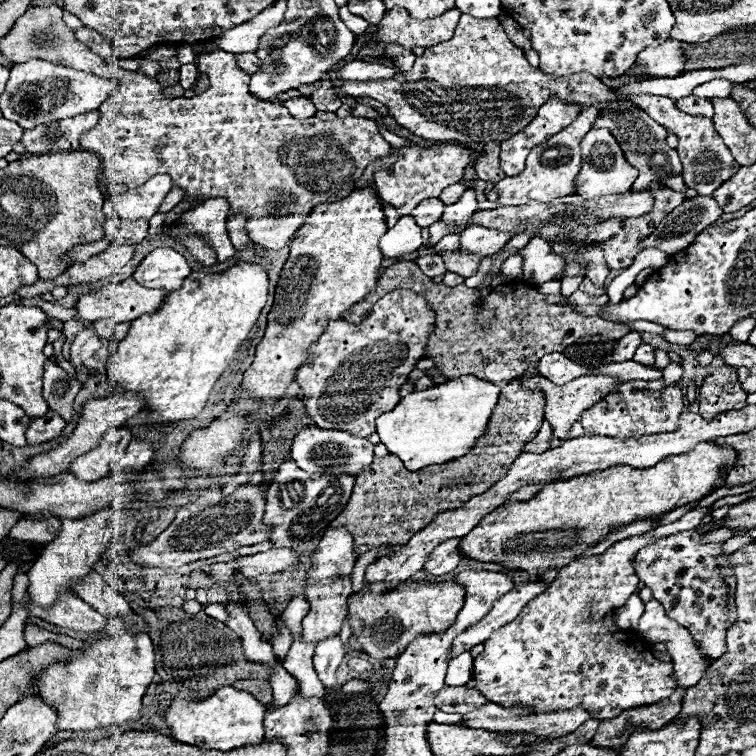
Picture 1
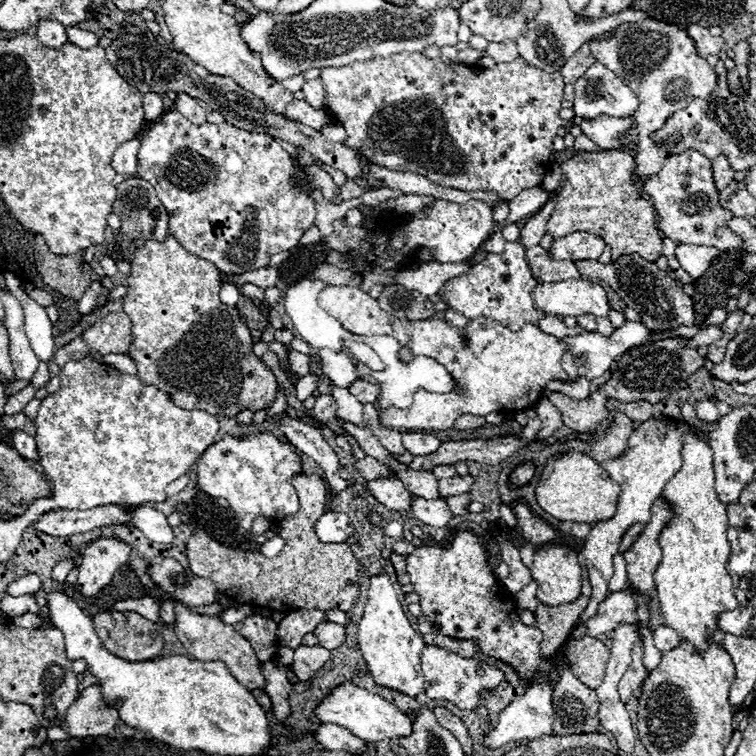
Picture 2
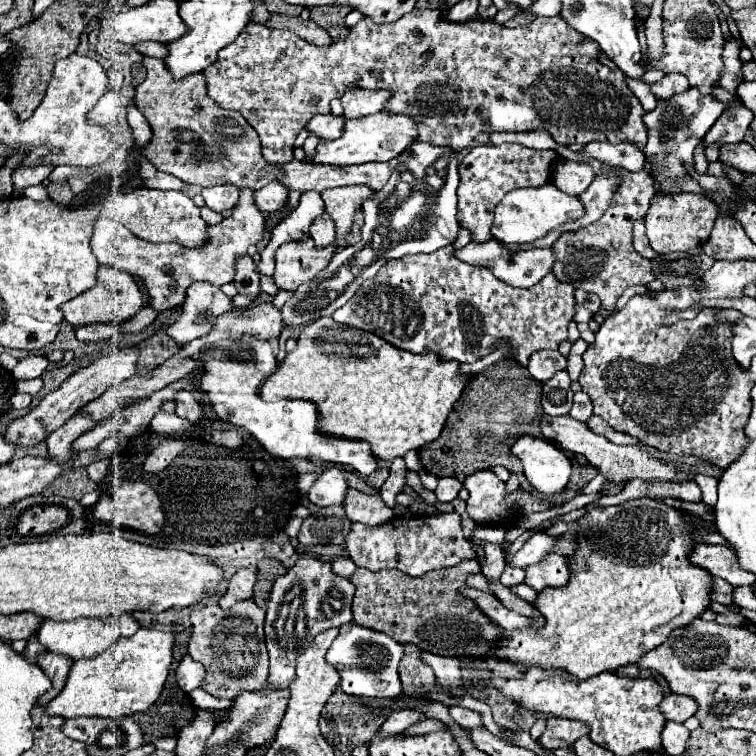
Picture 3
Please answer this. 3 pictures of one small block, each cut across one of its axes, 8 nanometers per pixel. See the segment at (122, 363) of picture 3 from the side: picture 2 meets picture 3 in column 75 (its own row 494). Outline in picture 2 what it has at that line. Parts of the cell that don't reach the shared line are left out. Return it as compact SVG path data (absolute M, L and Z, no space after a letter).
M386 478L386 480L372 480L368 482L370 494L384 504L390 510L410 510L414 494L398 480L398 478Z

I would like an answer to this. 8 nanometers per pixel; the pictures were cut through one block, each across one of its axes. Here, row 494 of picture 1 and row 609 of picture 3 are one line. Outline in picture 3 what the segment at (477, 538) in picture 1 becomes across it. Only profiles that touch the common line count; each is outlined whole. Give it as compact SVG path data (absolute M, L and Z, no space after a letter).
M638 498L638 500L628 500L624 504L618 504L618 506L590 506L586 510L584 516L580 516L576 520L576 542L578 542L578 548L576 552L570 556L568 560L568 568L570 568L570 580L564 588L546 588L546 592L538 592L536 600L532 602L532 606L544 616L546 624L542 628L522 628L522 630L516 630L516 632L508 632L508 630L502 630L500 632L500 644L496 648L496 652L490 652L488 656L492 658L498 658L498 660L506 660L506 662L512 662L512 664L518 664L518 666L540 666L540 668L554 668L554 670L566 670L568 674L580 678L580 680L588 680L592 676L598 676L602 672L614 672L616 668L624 666L624 664L636 664L646 652L650 652L652 648L660 646L674 628L680 628L680 626L686 626L690 624L694 618L700 616L700 612L708 610L708 604L710 604L710 574L698 566L694 566L690 560L688 560L688 552L696 546L696 542L692 540L690 532L694 528L700 528L698 524L694 522L684 522L684 512L682 510L676 510L676 508L670 508L666 504L660 504L658 500L650 500L650 498Z

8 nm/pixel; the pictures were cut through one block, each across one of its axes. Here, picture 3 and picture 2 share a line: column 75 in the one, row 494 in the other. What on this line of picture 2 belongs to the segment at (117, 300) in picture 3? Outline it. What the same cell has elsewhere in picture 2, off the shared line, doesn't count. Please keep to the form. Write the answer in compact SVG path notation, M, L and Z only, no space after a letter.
M300 474L294 476L294 488L298 492L300 510L280 522L280 534L286 540L284 550L276 558L266 558L260 552L244 552L228 548L210 538L200 526L186 542L186 558L190 570L200 578L210 578L220 594L234 598L238 604L260 606L268 610L282 608L316 608L316 610L344 610L348 612L358 596L358 560L346 542L326 544L316 536L316 522L324 516L328 504L328 492L324 480L318 476Z

